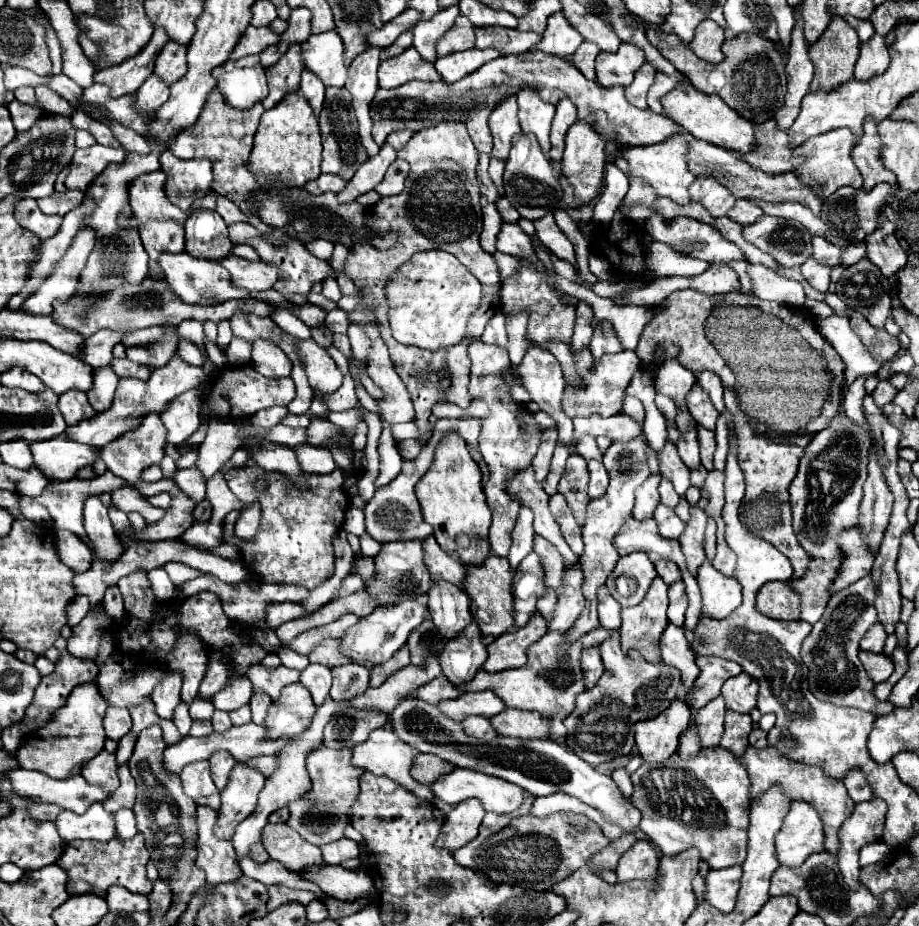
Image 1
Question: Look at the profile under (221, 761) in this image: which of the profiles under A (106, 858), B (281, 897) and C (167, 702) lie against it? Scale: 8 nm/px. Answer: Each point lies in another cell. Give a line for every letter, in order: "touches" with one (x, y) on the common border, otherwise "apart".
A: apart
B: apart
C: apart

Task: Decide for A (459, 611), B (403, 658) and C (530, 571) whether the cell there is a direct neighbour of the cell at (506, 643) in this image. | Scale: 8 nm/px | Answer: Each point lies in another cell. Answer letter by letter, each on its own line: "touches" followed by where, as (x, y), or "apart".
A: apart
B: apart
C: touches (527, 621)

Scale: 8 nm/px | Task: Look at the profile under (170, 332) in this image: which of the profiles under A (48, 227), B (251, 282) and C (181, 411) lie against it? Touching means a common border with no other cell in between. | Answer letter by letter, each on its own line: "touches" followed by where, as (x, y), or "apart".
A: apart
B: apart
C: apart

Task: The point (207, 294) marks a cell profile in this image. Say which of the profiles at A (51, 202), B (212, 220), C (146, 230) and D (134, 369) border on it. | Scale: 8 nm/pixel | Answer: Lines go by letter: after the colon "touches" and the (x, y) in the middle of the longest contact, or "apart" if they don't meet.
A: apart
B: touches (201, 257)
C: touches (162, 252)
D: apart

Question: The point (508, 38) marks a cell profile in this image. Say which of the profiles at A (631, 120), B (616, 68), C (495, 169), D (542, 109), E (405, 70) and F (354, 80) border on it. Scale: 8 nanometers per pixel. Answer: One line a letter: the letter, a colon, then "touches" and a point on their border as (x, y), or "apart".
A: touches (517, 53)
B: apart
C: apart
D: apart
E: apart
F: apart

